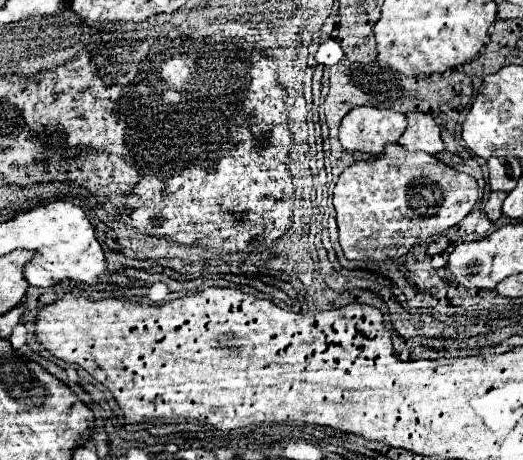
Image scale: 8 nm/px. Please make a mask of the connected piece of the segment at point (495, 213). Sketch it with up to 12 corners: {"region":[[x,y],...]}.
{"region":[[491,192],[485,202],[489,220],[501,218],[505,192]]}

